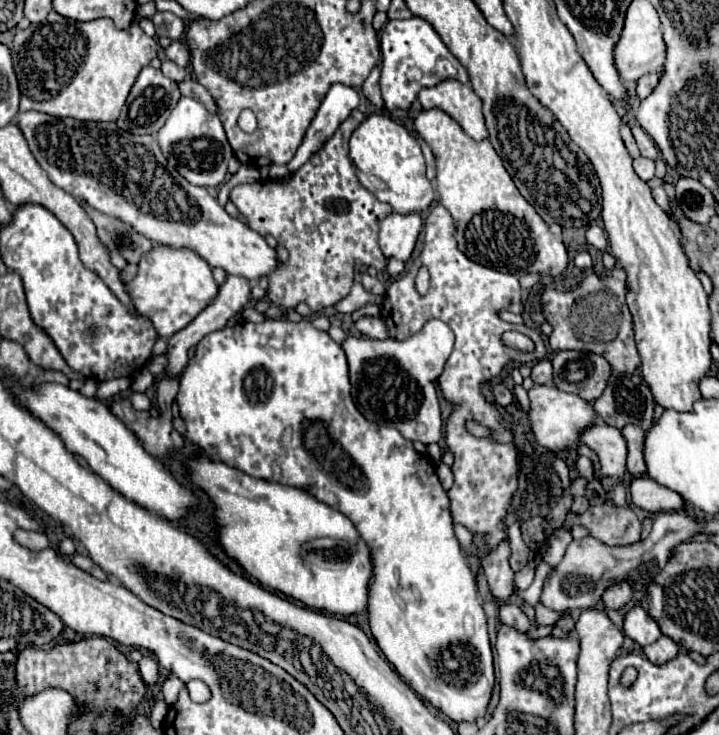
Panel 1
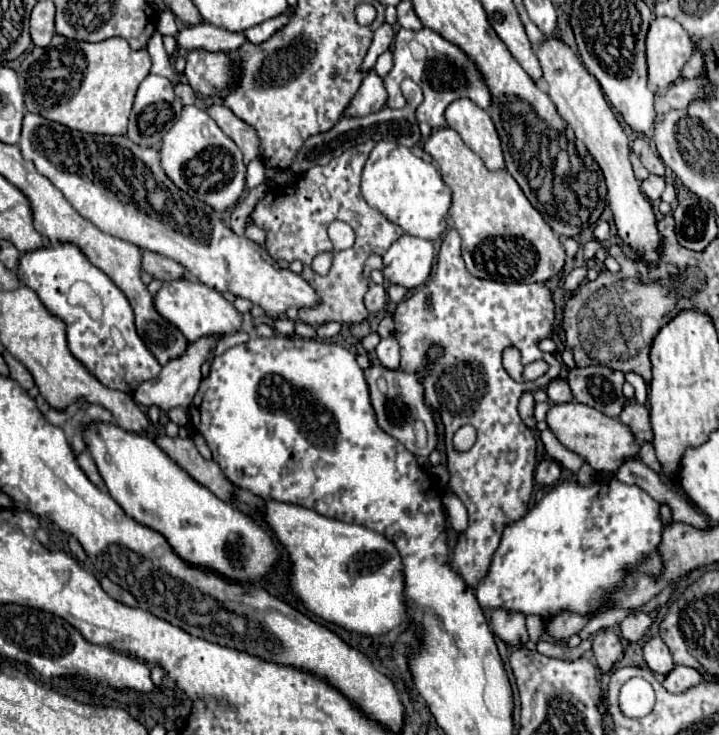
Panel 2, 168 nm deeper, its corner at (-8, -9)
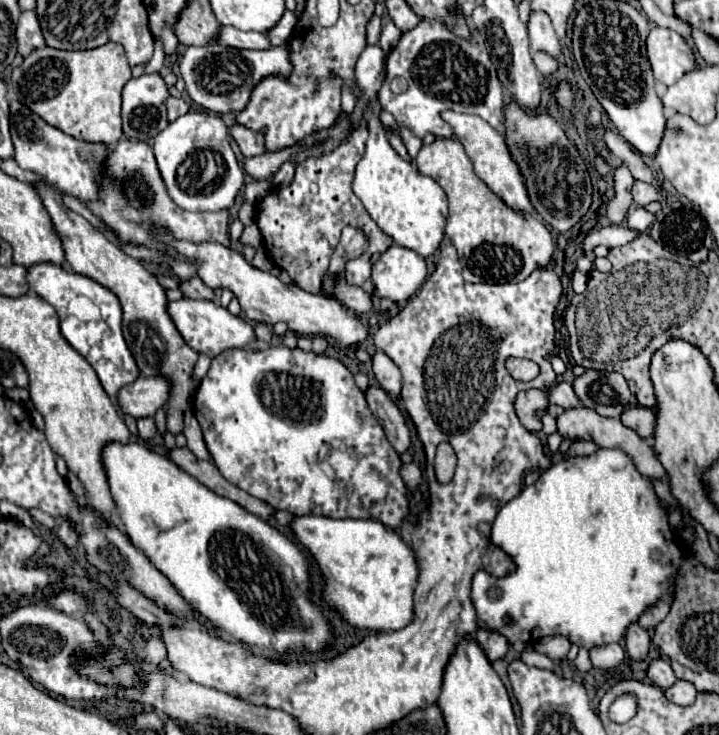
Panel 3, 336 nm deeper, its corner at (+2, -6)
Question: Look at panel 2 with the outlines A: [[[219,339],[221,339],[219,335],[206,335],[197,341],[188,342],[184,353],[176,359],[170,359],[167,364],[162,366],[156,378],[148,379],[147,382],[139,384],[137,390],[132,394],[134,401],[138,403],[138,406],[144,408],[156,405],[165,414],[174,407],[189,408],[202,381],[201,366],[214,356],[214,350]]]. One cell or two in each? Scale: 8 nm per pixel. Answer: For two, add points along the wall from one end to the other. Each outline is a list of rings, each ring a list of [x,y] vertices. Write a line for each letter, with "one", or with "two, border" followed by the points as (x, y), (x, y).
A: one

